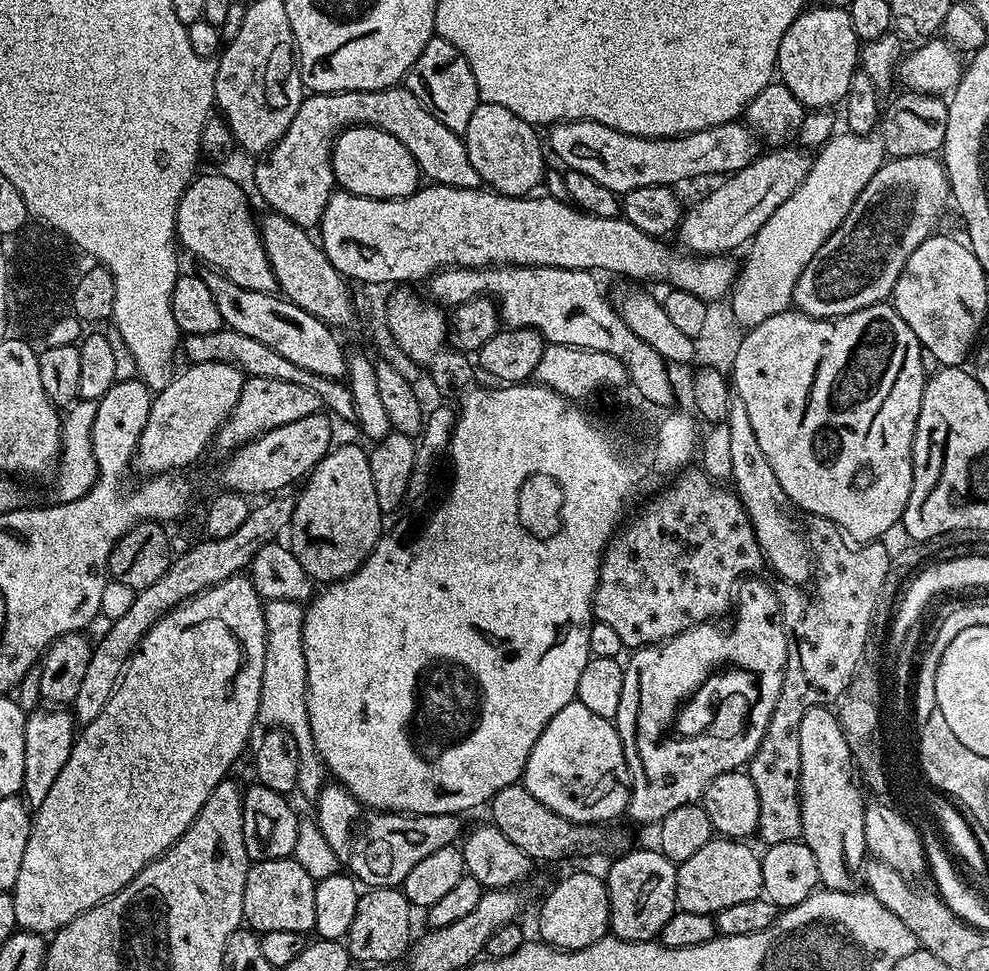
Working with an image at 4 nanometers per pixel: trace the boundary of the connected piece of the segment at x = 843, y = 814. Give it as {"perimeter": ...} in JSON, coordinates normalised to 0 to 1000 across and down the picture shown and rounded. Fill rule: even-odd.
{"perimeter":[[[840,728],[820,729],[811,735],[811,748],[807,748],[807,772],[811,781],[809,860],[813,869],[819,871],[823,888],[827,888],[829,910],[842,919],[860,919],[863,915],[861,894],[857,891],[853,864],[860,859],[861,853],[873,854],[876,821],[870,817],[872,812],[863,798],[859,768],[856,767],[846,734]]]}

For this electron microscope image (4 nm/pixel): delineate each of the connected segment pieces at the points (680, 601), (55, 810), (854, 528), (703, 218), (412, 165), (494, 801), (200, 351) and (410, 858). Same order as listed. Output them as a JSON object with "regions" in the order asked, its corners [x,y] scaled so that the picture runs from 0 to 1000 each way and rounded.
{"regions":[[[[697,480],[683,487],[672,498],[675,499],[660,515],[648,521],[639,537],[636,535],[624,547],[611,563],[611,574],[607,576],[607,590],[599,613],[599,633],[619,646],[635,669],[667,663],[699,647],[702,641],[716,641],[735,626],[737,629],[746,599],[767,590],[764,588],[768,581],[770,585],[760,539],[752,518],[739,502],[717,494],[707,480]]],[[[250,592],[234,593],[229,599],[208,607],[195,618],[181,622],[174,630],[169,630],[142,659],[133,673],[128,688],[125,689],[121,703],[118,704],[107,731],[95,739],[95,744],[84,747],[73,770],[73,780],[63,789],[55,809],[47,817],[42,830],[35,833],[32,840],[30,863],[26,867],[26,880],[22,880],[22,896],[18,896],[16,910],[12,913],[14,941],[18,945],[17,957],[25,960],[56,962],[75,945],[79,945],[95,932],[103,930],[108,923],[123,917],[152,887],[158,886],[172,871],[188,859],[188,855],[198,846],[200,838],[208,830],[208,822],[232,798],[239,782],[247,774],[251,761],[255,758],[255,749],[260,749],[262,723],[265,719],[265,688],[269,686],[269,636],[267,622],[261,608]]],[[[895,311],[876,315],[863,323],[847,325],[844,330],[828,330],[822,325],[806,323],[801,319],[788,321],[775,327],[775,332],[766,332],[766,336],[755,339],[747,349],[748,355],[738,384],[738,395],[754,416],[762,448],[766,451],[766,456],[798,516],[802,520],[805,518],[817,531],[830,531],[843,538],[849,547],[862,557],[886,558],[894,554],[905,540],[907,543],[913,537],[916,517],[922,504],[922,456],[936,390],[936,382],[934,383],[936,367],[924,340],[920,340],[920,336],[912,332],[912,327],[901,312]]],[[[785,150],[765,161],[758,171],[731,182],[717,202],[710,203],[697,218],[695,215],[691,219],[686,236],[691,254],[705,264],[740,262],[743,255],[751,256],[779,220],[815,187],[822,164],[822,158],[812,150]]],[[[361,130],[345,136],[336,151],[336,174],[341,191],[354,200],[383,206],[401,206],[419,200],[427,189],[427,178],[419,159],[394,138],[381,132]]],[[[526,805],[512,809],[504,818],[499,818],[495,825],[496,832],[496,848],[502,850],[505,857],[512,859],[512,863],[516,863],[516,867],[520,867],[520,871],[524,871],[528,880],[532,880],[540,888],[566,886],[569,882],[595,882],[598,877],[609,876],[614,865],[619,873],[632,872],[629,858],[619,857],[614,861],[610,852],[578,849],[572,842],[560,838],[560,834],[548,830],[548,826],[544,826],[540,818],[536,818],[536,814],[532,814]]],[[[224,337],[216,344],[196,344],[186,346],[184,350],[184,367],[190,375],[203,375],[204,373],[229,373],[237,375],[248,388],[260,387],[261,389],[285,389],[285,393],[300,394],[322,407],[325,417],[333,424],[338,424],[342,429],[355,434],[359,429],[356,414],[356,404],[347,392],[332,390],[328,386],[316,385],[305,381],[297,373],[285,369],[281,360],[273,360],[265,352],[257,348],[249,348],[249,344],[241,344],[241,340]]],[[[343,805],[329,806],[319,832],[317,847],[326,855],[330,867],[334,867],[334,875],[338,875],[338,880],[342,880],[345,891],[365,911],[372,915],[404,915],[411,900],[415,900],[415,896],[419,896],[419,892],[423,892],[427,884],[439,880],[439,875],[458,872],[467,861],[464,839],[415,840],[406,836],[384,836],[380,832],[372,832],[365,824],[358,822],[358,818],[350,815],[348,808]]]]}

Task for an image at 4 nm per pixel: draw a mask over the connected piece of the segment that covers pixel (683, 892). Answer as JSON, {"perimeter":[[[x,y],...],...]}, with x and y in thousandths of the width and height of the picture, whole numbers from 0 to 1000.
{"perimeter":[[[721,863],[710,871],[694,888],[690,888],[684,895],[684,933],[689,939],[698,941],[723,940],[734,937],[734,933],[743,933],[746,929],[758,929],[769,926],[772,913],[770,912],[770,892],[768,882],[760,873],[755,873],[755,868],[735,863]]]}

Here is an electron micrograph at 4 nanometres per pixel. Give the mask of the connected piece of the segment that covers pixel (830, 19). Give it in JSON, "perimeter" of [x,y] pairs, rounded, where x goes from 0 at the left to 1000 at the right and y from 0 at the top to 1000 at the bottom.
{"perimeter":[[[818,7],[810,12],[807,19],[791,35],[791,43],[787,47],[787,60],[785,61],[785,74],[788,85],[794,87],[807,101],[807,105],[813,107],[814,112],[823,111],[840,112],[848,108],[859,93],[859,80],[868,73],[872,42],[863,35],[863,23],[859,23],[859,14],[856,8],[830,8]]]}

